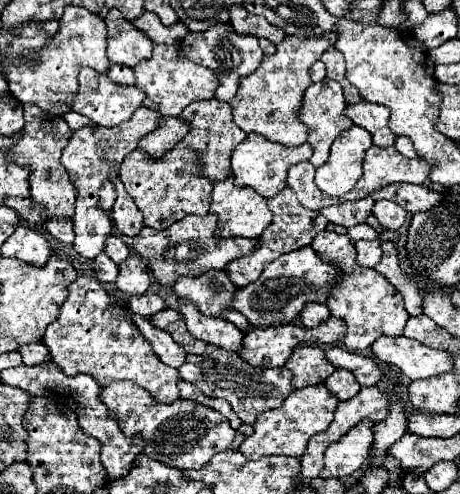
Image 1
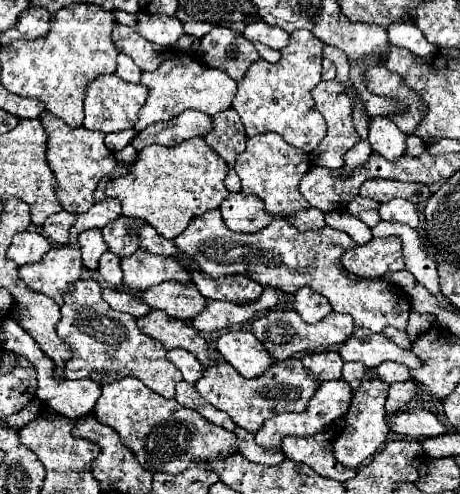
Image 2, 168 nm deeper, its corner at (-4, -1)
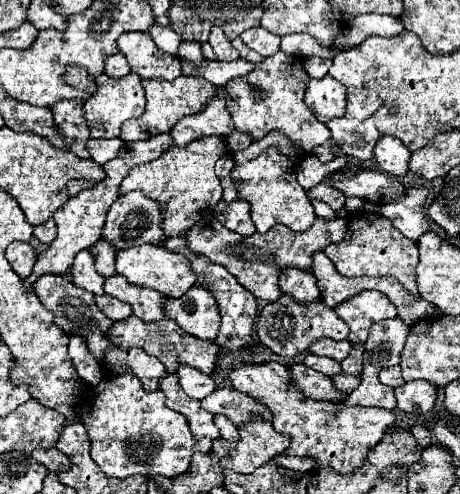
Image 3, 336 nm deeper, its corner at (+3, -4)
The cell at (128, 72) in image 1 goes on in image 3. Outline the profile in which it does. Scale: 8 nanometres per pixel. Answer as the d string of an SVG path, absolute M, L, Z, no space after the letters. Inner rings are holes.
M117 52L117 54L113 54L113 56L107 58L107 62L105 62L105 74L107 76L123 78L129 72L131 72L131 68L129 68L129 64L127 64L127 60L125 60L125 56L121 52Z

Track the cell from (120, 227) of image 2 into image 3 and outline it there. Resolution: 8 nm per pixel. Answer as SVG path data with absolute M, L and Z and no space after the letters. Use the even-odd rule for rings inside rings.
M129 192L115 200L111 210L107 212L107 222L103 226L103 238L111 242L117 250L125 250L137 244L155 244L165 242L165 234L161 234L161 206L151 198L145 198L141 192Z

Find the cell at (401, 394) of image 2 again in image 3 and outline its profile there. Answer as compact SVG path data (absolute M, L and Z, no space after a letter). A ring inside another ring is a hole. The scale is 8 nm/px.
M413 380L405 382L403 386L395 388L397 408L411 414L429 414L435 400L437 400L437 386L433 388L431 382L425 380Z

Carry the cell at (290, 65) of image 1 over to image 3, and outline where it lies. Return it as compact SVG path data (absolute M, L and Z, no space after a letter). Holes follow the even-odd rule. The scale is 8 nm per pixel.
M277 52L269 58L263 58L263 62L259 62L251 74L237 78L225 86L229 96L229 112L233 114L235 128L251 132L253 140L261 140L271 130L283 130L289 140L301 146L305 152L311 152L315 146L327 142L329 128L321 124L303 102L307 82L309 76L303 68L301 56ZM251 84L261 90L259 96L255 96L255 92L249 88Z

